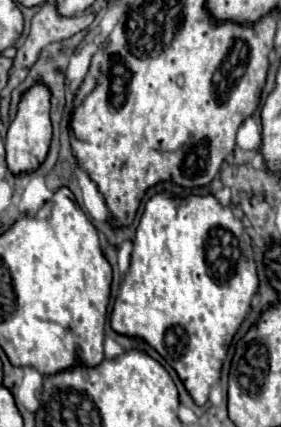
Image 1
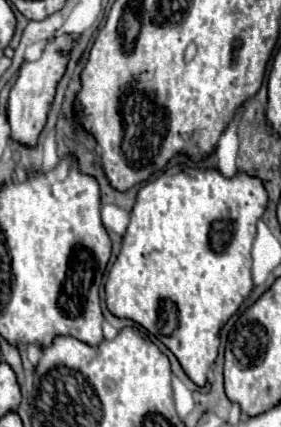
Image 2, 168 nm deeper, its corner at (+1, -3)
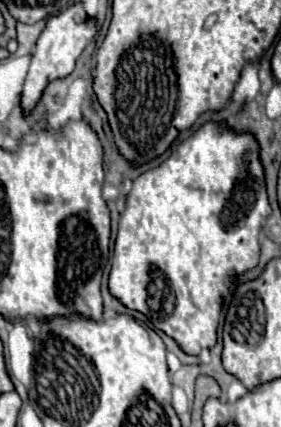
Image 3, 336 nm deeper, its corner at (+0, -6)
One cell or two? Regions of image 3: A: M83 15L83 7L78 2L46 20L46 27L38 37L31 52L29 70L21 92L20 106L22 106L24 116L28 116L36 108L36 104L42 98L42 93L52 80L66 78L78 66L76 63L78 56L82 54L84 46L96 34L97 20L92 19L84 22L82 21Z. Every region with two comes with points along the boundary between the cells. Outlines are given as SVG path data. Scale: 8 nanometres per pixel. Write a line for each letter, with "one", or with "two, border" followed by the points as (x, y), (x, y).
A: one

